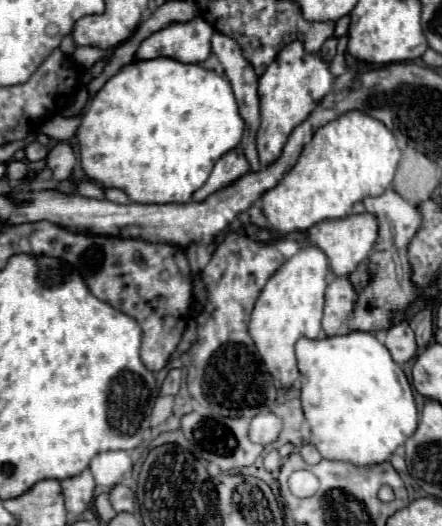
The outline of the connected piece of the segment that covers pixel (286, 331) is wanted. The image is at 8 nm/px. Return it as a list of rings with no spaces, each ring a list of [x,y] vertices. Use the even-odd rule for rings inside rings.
[[[303,246],[297,250],[293,258],[289,258],[277,274],[269,278],[265,288],[261,290],[255,308],[251,312],[249,334],[261,354],[269,374],[275,382],[287,390],[297,378],[297,360],[295,360],[295,342],[299,338],[319,338],[321,334],[321,318],[325,304],[325,288],[327,288],[327,256],[315,246]]]

